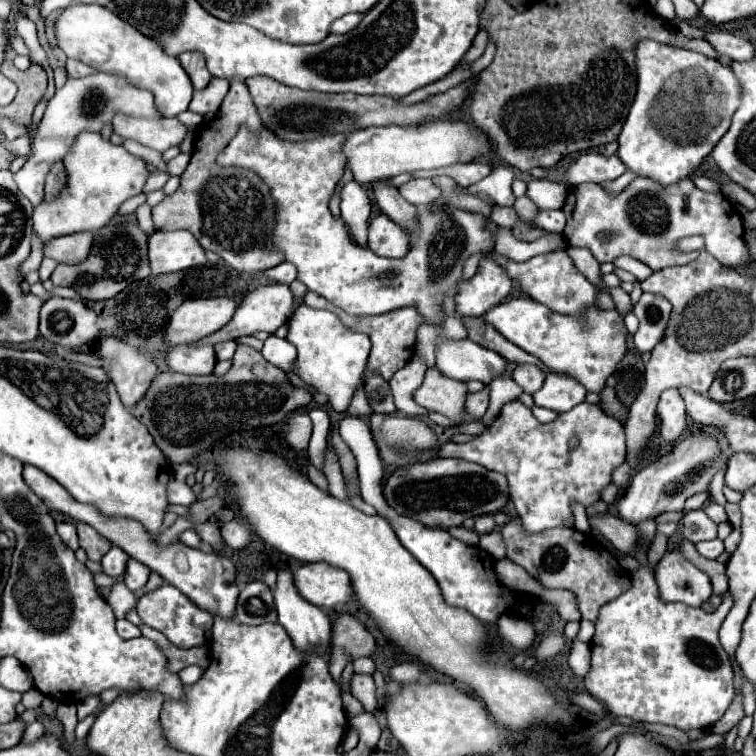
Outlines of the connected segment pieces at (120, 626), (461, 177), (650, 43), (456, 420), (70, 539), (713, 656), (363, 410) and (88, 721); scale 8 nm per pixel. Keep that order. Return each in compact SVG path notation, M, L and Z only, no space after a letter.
M127 619L117 621L117 633L119 633L123 639L135 639L135 637L141 637L139 627L135 627L133 623L129 623Z
M455 163L455 165L447 165L447 167L439 167L439 169L431 169L431 171L413 171L413 177L437 177L437 175L447 175L451 179L457 181L459 187L469 187L477 181L481 181L483 177L487 177L491 173L489 165L483 163Z
M641 39L635 47L637 63L637 93L631 111L625 119L623 131L619 135L621 161L637 173L639 177L649 177L661 185L677 183L679 179L691 177L703 163L703 159L713 151L717 141L725 135L731 125L731 117L741 105L741 83L737 83L733 71L723 67L719 61L707 55L681 49L675 45L659 43L653 39Z
M431 367L425 373L423 385L415 391L415 401L427 411L445 415L453 425L461 425L467 393L469 391L465 383L449 379L447 375L441 375L441 371Z
M61 521L61 523L57 523L57 533L61 535L61 539L63 539L63 543L67 545L67 547L71 547L73 551L79 547L79 541L77 541L77 529L75 529L75 523L71 523L71 521Z
M657 535L647 553L647 565L639 565L631 571L631 587L617 599L605 603L599 609L595 621L595 635L591 639L591 669L585 675L585 689L603 701L617 717L631 717L643 723L663 723L677 729L709 729L729 709L735 697L733 671L725 649L719 643L717 631L733 607L733 595L725 595L717 611L705 613L703 609L689 607L685 603L663 603L653 579L653 565L667 549L667 537Z
M359 387L355 391L355 395L353 395L353 399L351 399L351 403L349 403L349 407L347 407L345 413L347 415L353 415L353 417L369 417L373 413L371 405L367 403L367 397L365 397L363 387Z
M89 715L89 717L85 717L83 721L77 723L77 727L75 727L75 737L77 737L77 741L83 741L83 739L87 737L87 731L91 729L93 721L95 721L95 715Z

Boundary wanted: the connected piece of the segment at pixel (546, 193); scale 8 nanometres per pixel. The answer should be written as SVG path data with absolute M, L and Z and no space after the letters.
M531 179L527 183L525 195L537 205L537 209L561 209L567 197L567 189L561 187L561 183L547 179Z

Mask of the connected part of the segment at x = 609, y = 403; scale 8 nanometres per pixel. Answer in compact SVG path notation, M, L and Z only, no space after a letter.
M605 387L605 391L601 393L601 405L605 407L605 413L619 419L619 421L625 421L627 419L627 409L619 403L619 399L615 397L615 391L611 387Z

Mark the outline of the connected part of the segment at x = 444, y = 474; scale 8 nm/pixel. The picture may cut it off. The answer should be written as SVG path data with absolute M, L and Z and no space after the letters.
M431 459L413 463L391 473L383 483L383 497L399 515L421 521L427 527L459 527L467 517L479 517L499 511L507 505L507 479L501 473L487 471L477 463L461 459Z

